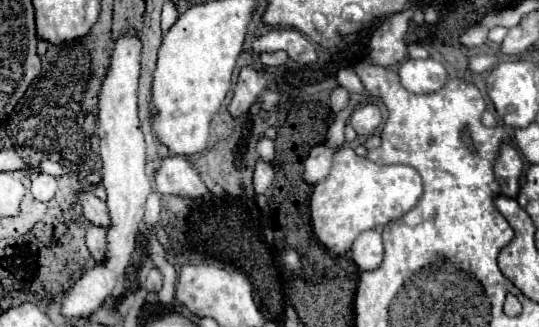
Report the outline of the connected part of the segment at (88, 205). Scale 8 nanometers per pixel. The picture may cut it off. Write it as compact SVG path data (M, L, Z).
M80 192L78 194L78 202L82 204L82 212L84 216L102 228L108 228L110 224L110 214L108 214L108 206L106 202L102 202L100 198L96 198L92 192Z

